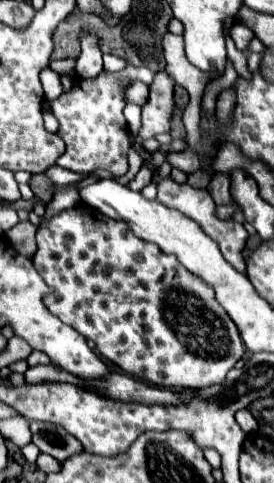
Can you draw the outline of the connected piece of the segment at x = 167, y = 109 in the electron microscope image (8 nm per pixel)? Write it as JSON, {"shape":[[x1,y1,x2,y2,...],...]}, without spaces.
{"shape":[[160,71,156,73,154,83,150,85,150,99,142,107,142,127,138,133,138,145,142,145,142,139,148,139,158,133,168,133,172,111,174,111,174,81,166,71]]}

